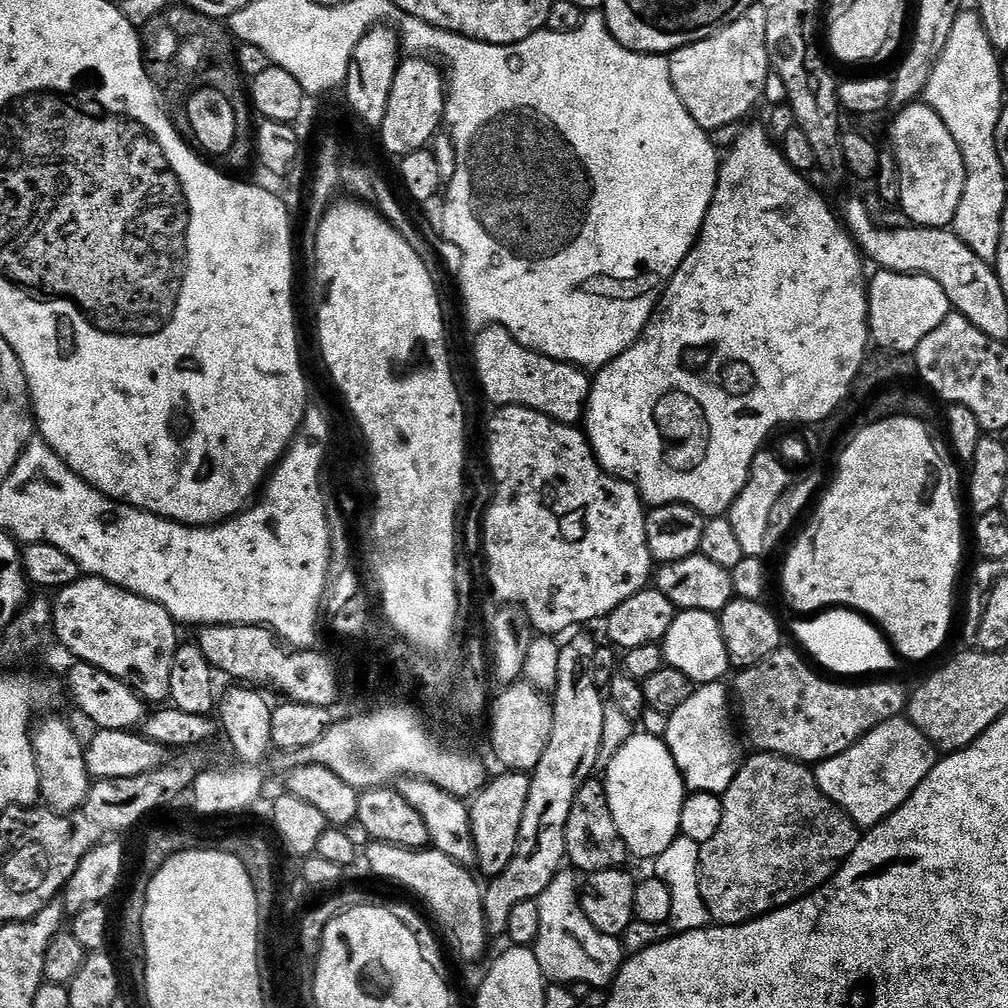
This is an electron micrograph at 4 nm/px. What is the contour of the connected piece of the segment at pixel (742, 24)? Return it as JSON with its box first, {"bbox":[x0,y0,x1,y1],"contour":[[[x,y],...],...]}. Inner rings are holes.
{"bbox":[668,6,770,130],"contour":[[[753,6],[750,10],[746,10],[746,14],[742,14],[742,18],[735,20],[730,26],[726,26],[720,32],[715,32],[710,38],[699,40],[693,44],[687,44],[671,53],[668,56],[668,65],[670,66],[670,82],[674,82],[674,90],[678,94],[678,98],[682,98],[682,106],[686,106],[686,110],[690,110],[690,118],[694,118],[694,122],[698,122],[698,126],[705,130],[711,130],[718,126],[730,126],[731,124],[740,124],[743,116],[755,106],[761,103],[764,95],[764,87],[766,86],[766,78],[770,71],[768,62],[768,47],[766,46],[766,10],[762,10],[759,6]]]}

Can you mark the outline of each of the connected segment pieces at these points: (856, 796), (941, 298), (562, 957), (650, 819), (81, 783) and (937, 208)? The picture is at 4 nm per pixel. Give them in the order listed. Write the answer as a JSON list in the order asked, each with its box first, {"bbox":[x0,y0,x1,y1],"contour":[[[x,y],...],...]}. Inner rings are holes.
[{"bbox":[814,718,937,830],"contour":[[[897,718],[882,722],[842,754],[820,761],[814,771],[822,794],[835,802],[857,828],[867,830],[880,824],[908,801],[912,791],[926,774],[930,774],[937,759],[937,749],[933,748],[926,734],[922,734],[911,720]]]},{"bbox":[868,271,953,354],"contour":[[[873,271],[868,285],[868,330],[873,341],[881,344],[881,349],[892,354],[915,353],[918,342],[935,330],[953,311],[946,298],[946,290],[934,282],[934,278],[911,276],[901,272]]]},{"bbox":[533,870,626,988],"contour":[[[562,870],[537,900],[541,911],[539,936],[533,947],[545,981],[549,983],[585,984],[589,988],[611,987],[626,956],[623,943],[598,931],[580,904],[580,882],[573,871]]]},{"bbox":[602,731,686,861],"contour":[[[633,731],[618,754],[614,754],[605,772],[608,773],[603,773],[602,779],[606,798],[610,802],[610,814],[614,814],[614,826],[618,826],[618,834],[622,834],[622,842],[626,842],[633,857],[655,861],[662,850],[680,835],[686,795],[684,776],[678,770],[667,743],[646,731]]]},{"bbox":[31,716,90,812],"contour":[[[56,716],[50,717],[49,720],[42,720],[35,725],[31,733],[40,783],[39,799],[55,812],[73,812],[84,805],[90,787],[88,767],[84,761],[85,741],[80,741],[76,737],[75,730]]]},{"bbox":[890,102,966,227],"contour":[[[917,102],[901,107],[890,128],[890,148],[897,165],[900,182],[899,209],[915,227],[949,227],[958,214],[958,202],[966,186],[966,166],[958,142],[946,130],[946,122],[928,104]]]}]

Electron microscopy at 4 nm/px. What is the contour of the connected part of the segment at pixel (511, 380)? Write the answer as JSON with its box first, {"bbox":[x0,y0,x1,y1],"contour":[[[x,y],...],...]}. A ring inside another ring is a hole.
{"bbox":[472,328,592,425],"contour":[[[482,328],[475,333],[476,349],[472,356],[476,359],[476,376],[480,379],[480,388],[493,400],[493,405],[509,408],[522,406],[535,412],[541,412],[559,424],[579,425],[584,419],[588,406],[588,395],[592,389],[592,380],[585,369],[575,364],[567,364],[561,360],[551,360],[548,356],[538,354],[526,346],[522,346],[505,328]]]}

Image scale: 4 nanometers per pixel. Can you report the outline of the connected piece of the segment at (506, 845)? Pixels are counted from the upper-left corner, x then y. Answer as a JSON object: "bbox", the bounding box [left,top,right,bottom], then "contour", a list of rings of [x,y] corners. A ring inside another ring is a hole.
{"bbox":[470,770,530,878],"contour":[[[507,770],[501,773],[497,780],[489,779],[470,804],[470,826],[476,851],[475,867],[480,868],[479,875],[484,878],[502,874],[502,870],[510,866],[518,846],[518,830],[522,826],[526,798],[530,794],[530,779],[525,773]]]}

